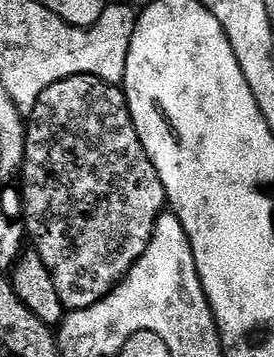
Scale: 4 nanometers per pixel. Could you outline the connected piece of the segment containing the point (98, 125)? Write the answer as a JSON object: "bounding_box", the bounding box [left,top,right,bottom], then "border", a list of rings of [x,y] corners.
{"bounding_box":[21,75,168,311],"border":[[[73,75],[68,79],[63,79],[57,84],[46,88],[37,100],[36,108],[29,115],[27,127],[27,152],[23,162],[21,179],[23,178],[23,190],[21,189],[21,214],[25,219],[26,233],[30,241],[35,241],[34,253],[39,254],[45,268],[51,273],[53,284],[56,285],[57,294],[60,296],[64,307],[68,311],[84,310],[100,302],[106,294],[110,294],[141,260],[141,256],[149,248],[155,236],[155,225],[159,220],[159,215],[164,213],[168,205],[167,193],[161,184],[161,176],[157,168],[151,162],[151,157],[145,152],[141,140],[137,136],[137,128],[131,119],[131,113],[127,107],[127,97],[122,89],[113,83],[95,75]]]}

